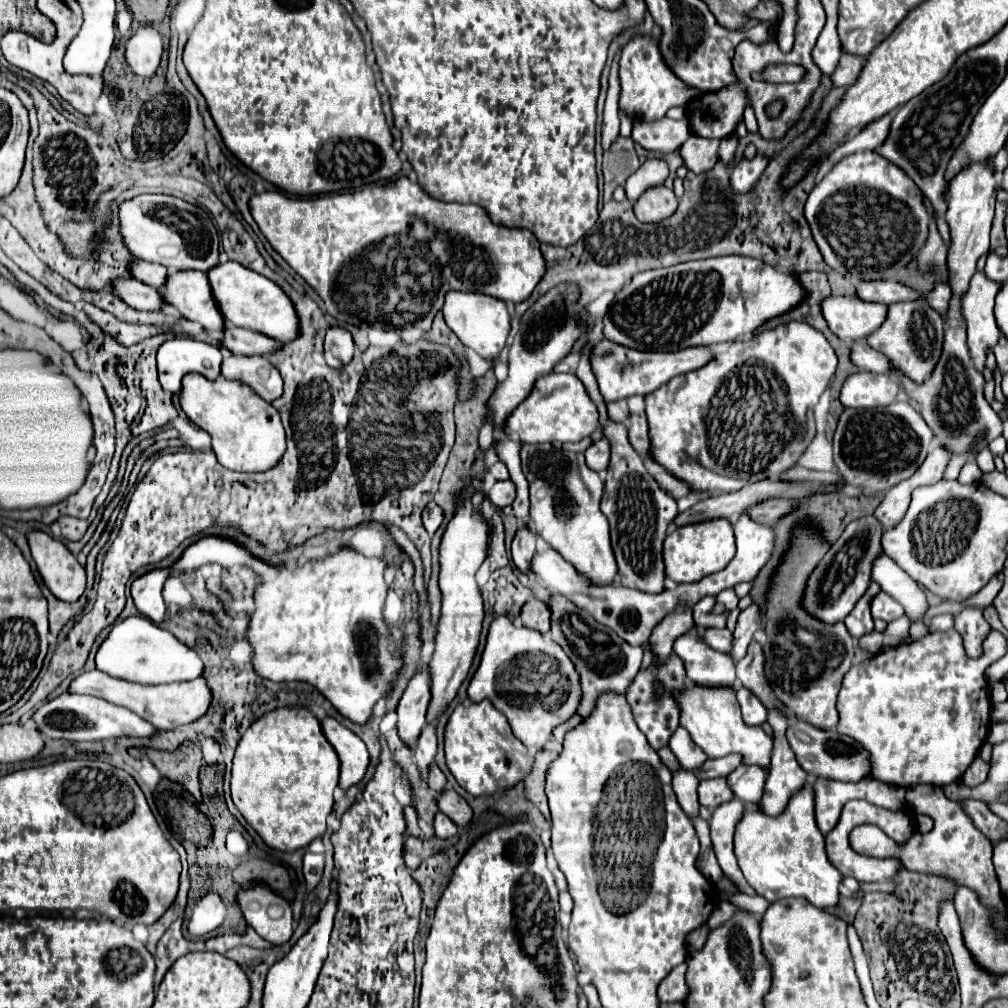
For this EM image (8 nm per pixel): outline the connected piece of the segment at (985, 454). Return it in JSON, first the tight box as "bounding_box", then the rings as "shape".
{"bounding_box":[976,448,994,474],"shape":[[[982,448],[980,454],[976,456],[978,468],[986,474],[986,472],[994,472],[994,460],[992,460],[992,452],[988,448]]]}

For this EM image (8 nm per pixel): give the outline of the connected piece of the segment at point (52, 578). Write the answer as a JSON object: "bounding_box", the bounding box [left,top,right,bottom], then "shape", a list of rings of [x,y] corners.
{"bounding_box":[28,532,86,600],"shape":[[[30,532],[28,544],[44,584],[58,600],[78,600],[86,588],[86,572],[72,552],[44,532]]]}

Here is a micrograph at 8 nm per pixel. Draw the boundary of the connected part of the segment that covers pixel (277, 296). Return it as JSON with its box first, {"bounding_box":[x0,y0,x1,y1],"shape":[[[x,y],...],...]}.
{"bounding_box":[208,262,298,342],"shape":[[[238,262],[218,264],[208,272],[212,294],[218,300],[222,316],[228,324],[262,332],[274,340],[288,342],[298,338],[298,314],[286,292],[272,280],[256,274]]]}

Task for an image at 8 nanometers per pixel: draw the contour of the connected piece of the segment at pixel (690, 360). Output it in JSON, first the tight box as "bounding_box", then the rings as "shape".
{"bounding_box":[590,340,710,402],"shape":[[[600,340],[590,348],[590,366],[598,380],[600,394],[606,402],[614,402],[620,398],[628,398],[634,394],[650,394],[660,388],[660,384],[670,382],[674,376],[696,370],[710,360],[710,352],[706,348],[686,348],[682,352],[638,352],[634,348],[626,348],[614,344],[610,340]]]}

